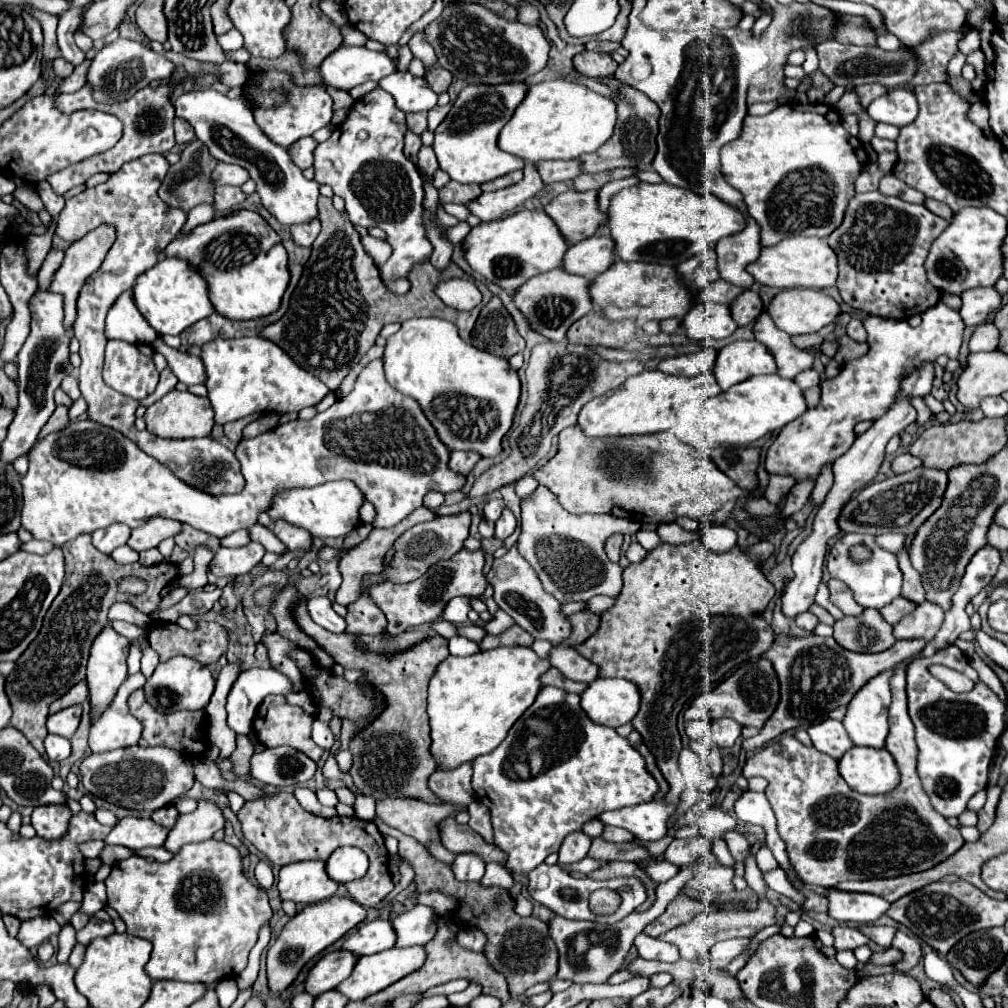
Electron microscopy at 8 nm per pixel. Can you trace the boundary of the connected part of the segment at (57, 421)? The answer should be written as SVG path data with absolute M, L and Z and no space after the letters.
M62 405L57 406L55 411L53 411L53 415L51 415L51 419L49 419L49 421L45 423L45 427L41 429L41 437L49 435L49 433L53 433L53 431L63 429L67 423L69 423L69 417L67 417L67 407Z

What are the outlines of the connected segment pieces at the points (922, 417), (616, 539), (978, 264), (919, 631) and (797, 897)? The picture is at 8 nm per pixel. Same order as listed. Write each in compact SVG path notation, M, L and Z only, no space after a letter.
M915 397L911 403L913 403L913 407L917 409L917 425L919 425L919 427L923 427L923 425L931 419L931 411L927 409L927 405L923 403L923 399L921 399L921 397Z
M621 533L611 535L611 537L607 539L607 543L605 543L605 553L607 553L607 557L609 557L613 563L617 563L617 561L619 561L621 545L623 545L623 535L621 535Z
M965 207L953 213L949 227L933 241L925 259L929 283L941 293L961 295L967 289L991 287L1001 277L1001 243L1007 235L1007 219L989 207Z
M921 603L915 611L905 615L895 627L893 635L897 639L933 639L943 623L943 609L935 603Z
M775 869L775 871L771 871L771 873L765 873L763 879L765 879L765 883L767 883L769 887L773 887L777 893L781 893L781 895L793 899L797 905L803 905L803 903L805 903L803 893L797 891L797 889L787 881L787 877L785 877L785 873L783 873L781 869Z

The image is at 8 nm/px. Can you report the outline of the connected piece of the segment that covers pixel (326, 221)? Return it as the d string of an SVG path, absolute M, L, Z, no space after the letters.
M319 197L319 221L321 233L311 247L311 257L307 259L303 275L291 295L289 311L261 331L265 339L271 339L285 349L299 367L321 379L331 391L337 391L351 367L357 365L375 345L377 335L387 323L407 321L413 317L447 319L457 325L461 339L469 339L481 307L491 299L489 289L481 289L483 303L479 307L467 313L451 309L435 295L437 283L445 281L447 275L445 271L435 271L427 261L413 269L409 293L397 295L381 281L379 269L365 253L359 233L347 219L347 213L337 211L329 197Z

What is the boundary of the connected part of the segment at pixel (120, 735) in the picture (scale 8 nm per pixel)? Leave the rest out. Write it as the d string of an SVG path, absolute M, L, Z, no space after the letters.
M143 673L129 675L125 683L119 687L115 701L111 703L109 711L101 715L93 725L89 733L89 747L93 753L105 753L121 747L137 745L141 739L141 723L129 713L127 699L131 695L131 685L143 685L145 677Z

